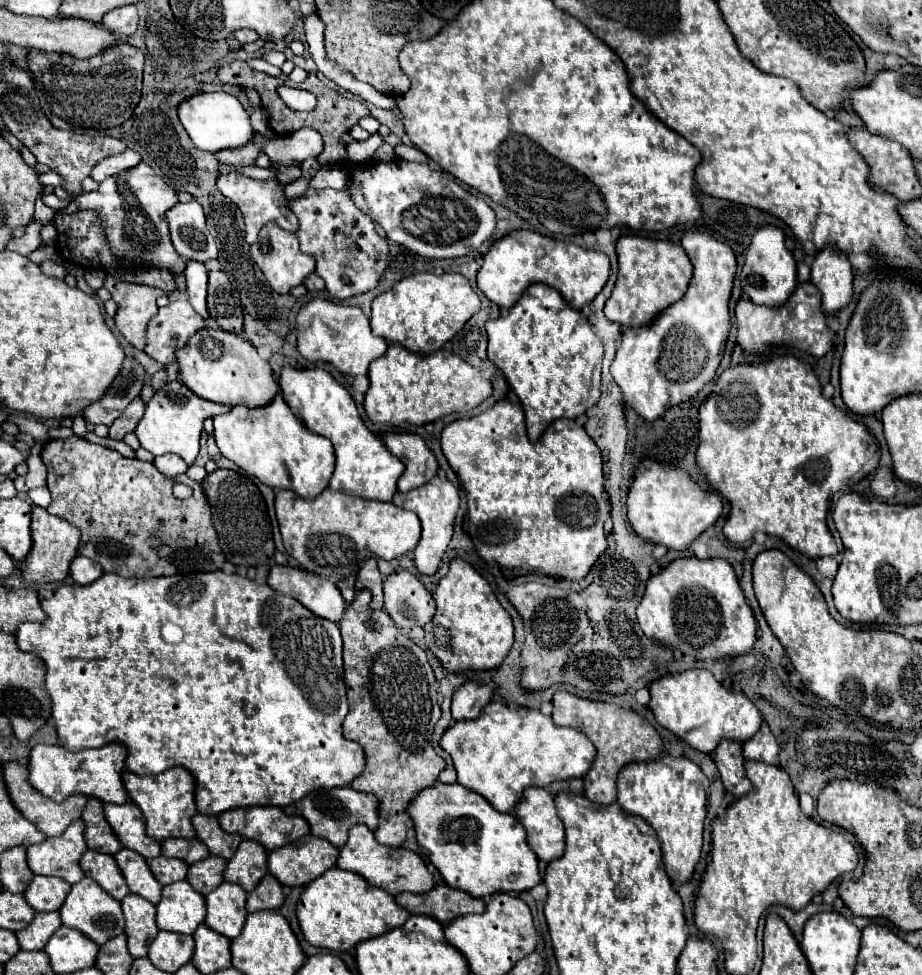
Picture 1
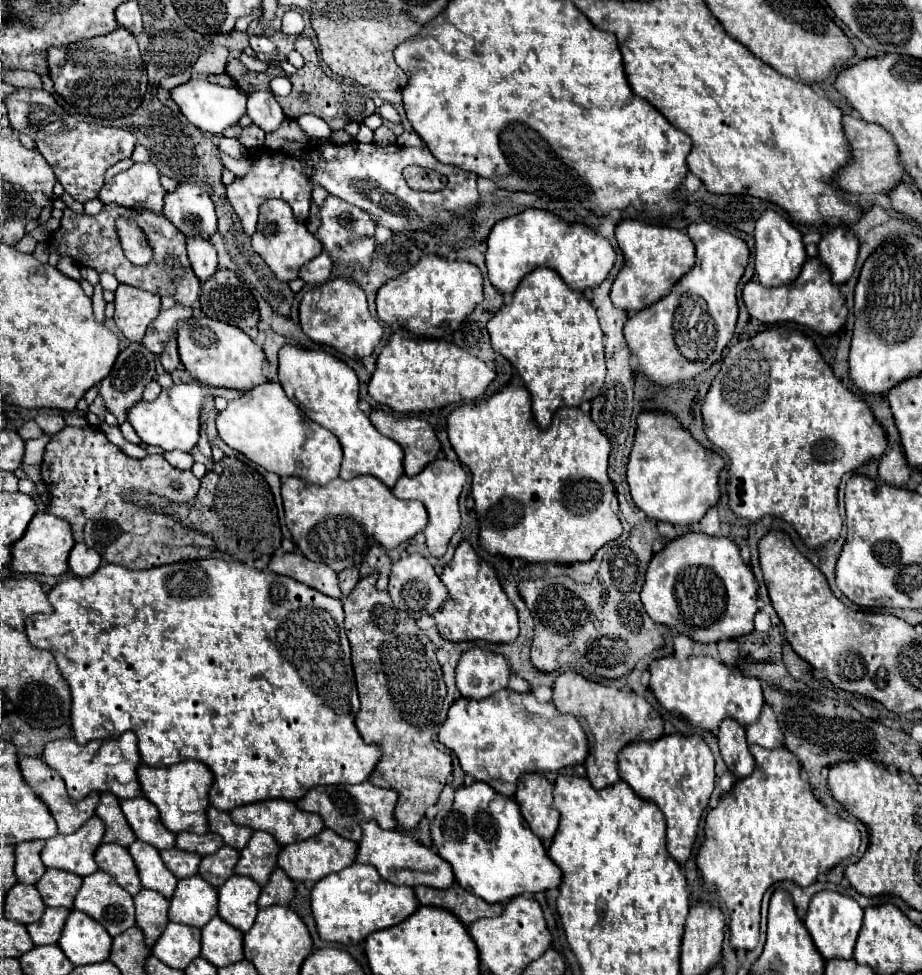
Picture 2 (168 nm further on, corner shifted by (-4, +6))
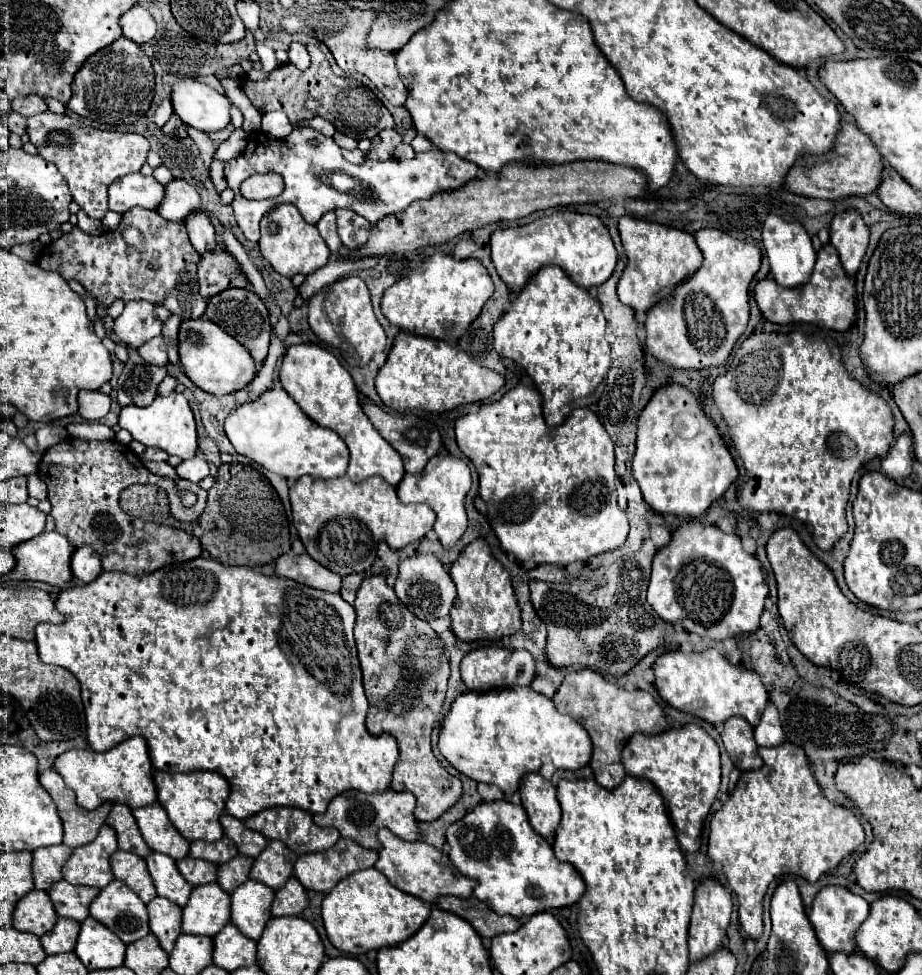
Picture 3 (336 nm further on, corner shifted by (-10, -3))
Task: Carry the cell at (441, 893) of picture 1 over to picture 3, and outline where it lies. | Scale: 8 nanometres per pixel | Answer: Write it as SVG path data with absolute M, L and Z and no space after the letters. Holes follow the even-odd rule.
M440 897L436 899L436 907L466 919L482 939L490 939L500 933L510 933L520 927L520 921L516 917L496 915L492 909L488 909L486 903L480 903L476 897L468 897L468 899Z

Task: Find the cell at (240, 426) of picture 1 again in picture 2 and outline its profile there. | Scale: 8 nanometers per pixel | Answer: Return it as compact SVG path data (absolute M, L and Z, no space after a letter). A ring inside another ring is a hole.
M264 382L248 390L242 398L228 402L226 410L216 416L216 426L220 438L230 448L280 478L298 476L312 484L328 484L332 478L338 478L342 464L338 438L324 426L302 416L300 408L286 398L278 382Z

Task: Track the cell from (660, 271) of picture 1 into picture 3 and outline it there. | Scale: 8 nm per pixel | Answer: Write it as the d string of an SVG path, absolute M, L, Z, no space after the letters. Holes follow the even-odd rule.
M622 217L618 225L628 265L618 281L618 299L634 311L648 311L658 301L670 297L684 279L694 275L702 265L702 253L694 237L686 231L658 223L648 223L632 217Z

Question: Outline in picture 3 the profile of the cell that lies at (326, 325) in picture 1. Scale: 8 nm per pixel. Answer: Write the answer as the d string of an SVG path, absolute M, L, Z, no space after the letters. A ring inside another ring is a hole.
M346 277L338 279L336 283L324 287L316 295L312 295L308 313L308 323L312 333L326 345L340 349L342 357L352 367L364 367L370 363L374 353L384 351L386 347L386 333L380 327L378 319L374 317L370 293L366 283L360 277Z

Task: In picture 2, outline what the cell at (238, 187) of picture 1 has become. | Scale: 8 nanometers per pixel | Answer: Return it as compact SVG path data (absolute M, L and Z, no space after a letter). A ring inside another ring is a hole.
M352 142L346 146L336 144L312 144L304 150L302 156L290 156L280 150L250 150L248 158L252 168L236 178L230 186L226 186L226 196L238 214L242 228L248 236L254 234L258 208L270 198L282 198L294 210L294 216L300 222L308 220L310 214L310 198L314 186L322 186L328 194L346 200L370 214L376 226L398 230L428 230L438 234L444 242L458 242L474 232L472 218L464 216L478 204L478 190L476 190L476 174L466 172L458 166L446 166L438 162L428 146L420 148L402 148L398 144L380 146L380 144L360 144ZM406 166L424 166L446 174L448 184L440 192L414 192L404 180ZM464 222L464 226L460 226Z

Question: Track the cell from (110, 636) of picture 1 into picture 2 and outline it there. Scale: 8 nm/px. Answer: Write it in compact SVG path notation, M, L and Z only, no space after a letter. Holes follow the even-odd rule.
M204 558L204 560L188 560L188 562L174 562L174 564L166 564L166 566L156 566L156 568L148 568L148 570L128 570L124 566L112 566L112 564L102 564L92 576L86 578L68 578L58 582L50 594L50 604L54 606L54 614L34 614L26 620L26 636L28 640L38 646L38 640L48 640L52 646L52 654L56 656L58 668L62 672L62 676L66 678L66 682L70 684L72 690L72 730L74 730L74 738L78 744L88 744L90 740L100 740L100 738L114 738L120 732L132 730L138 736L138 748L140 748L140 756L144 760L144 764L148 766L172 766L176 762L184 762L184 760L200 760L204 762L212 772L214 772L214 786L210 790L210 804L220 808L220 810L234 810L236 806L244 806L244 804L252 804L252 802L262 802L268 798L286 798L286 800L300 800L310 788L316 786L328 786L328 784L360 784L364 782L372 770L376 768L378 760L380 760L380 746L376 744L366 744L360 736L360 732L354 726L354 714L360 710L360 702L358 702L358 692L356 692L356 682L354 682L354 670L352 670L352 662L350 662L350 644L344 632L344 610L342 610L342 602L336 598L330 598L322 592L318 592L316 588L310 588L306 584L300 584L288 576L282 574L274 574L270 570L256 570L256 568L248 568L242 562L236 560L220 560L220 558ZM310 616L310 626L312 626L312 636L306 628L306 620Z

